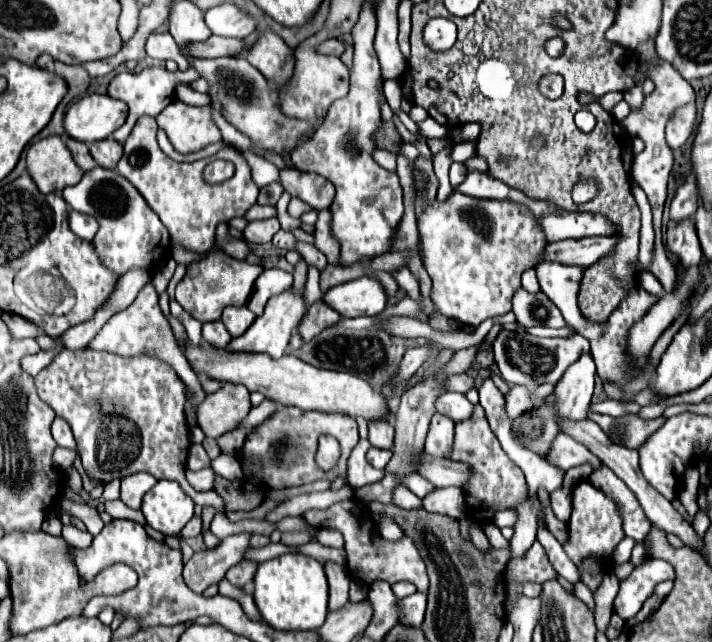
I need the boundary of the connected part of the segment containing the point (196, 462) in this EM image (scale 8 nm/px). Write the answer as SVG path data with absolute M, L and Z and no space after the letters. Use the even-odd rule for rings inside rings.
M192 444L188 456L188 468L206 468L206 466L210 466L210 458L206 450L202 448L202 444Z

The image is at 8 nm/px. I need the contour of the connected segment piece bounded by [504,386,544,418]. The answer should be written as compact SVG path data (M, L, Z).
M512 386L512 388L510 388L510 392L506 394L504 410L508 412L508 416L510 416L510 418L516 418L516 416L520 416L520 414L522 414L522 412L526 412L526 410L536 408L540 402L544 402L544 400L532 398L532 394L530 394L524 386Z

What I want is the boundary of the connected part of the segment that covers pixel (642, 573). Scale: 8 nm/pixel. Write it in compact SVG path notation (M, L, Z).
M648 558L632 570L632 574L620 582L620 592L614 600L614 612L628 620L640 606L654 594L656 584L664 580L674 580L674 568L666 560Z

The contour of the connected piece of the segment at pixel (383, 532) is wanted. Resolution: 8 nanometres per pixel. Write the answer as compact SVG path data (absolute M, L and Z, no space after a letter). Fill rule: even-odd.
M380 516L378 518L378 532L386 540L400 540L404 536L404 532L400 530L400 526L394 520L388 520L388 516Z

